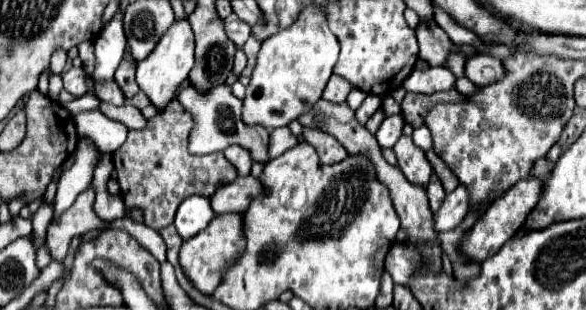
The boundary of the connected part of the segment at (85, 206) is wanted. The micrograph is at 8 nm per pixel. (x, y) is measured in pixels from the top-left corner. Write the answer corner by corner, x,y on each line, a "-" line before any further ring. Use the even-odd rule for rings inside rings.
89,187
79,195
79,199
59,215
47,229
47,249
53,261
63,261
69,249
69,243
75,235
83,235
93,229
105,229
109,223
99,219
93,211
95,189

